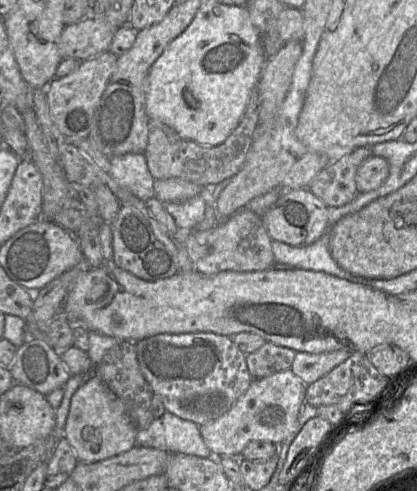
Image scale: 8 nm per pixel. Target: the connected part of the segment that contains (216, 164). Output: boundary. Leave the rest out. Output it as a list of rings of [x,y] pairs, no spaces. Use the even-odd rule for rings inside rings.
[[[256,87],[239,124],[228,138],[218,146],[203,146],[191,140],[168,138],[159,127],[151,126],[150,120],[148,144],[143,154],[150,174],[154,180],[181,179],[201,187],[216,185],[231,179],[245,163],[246,155],[254,141],[258,117],[259,97]]]

